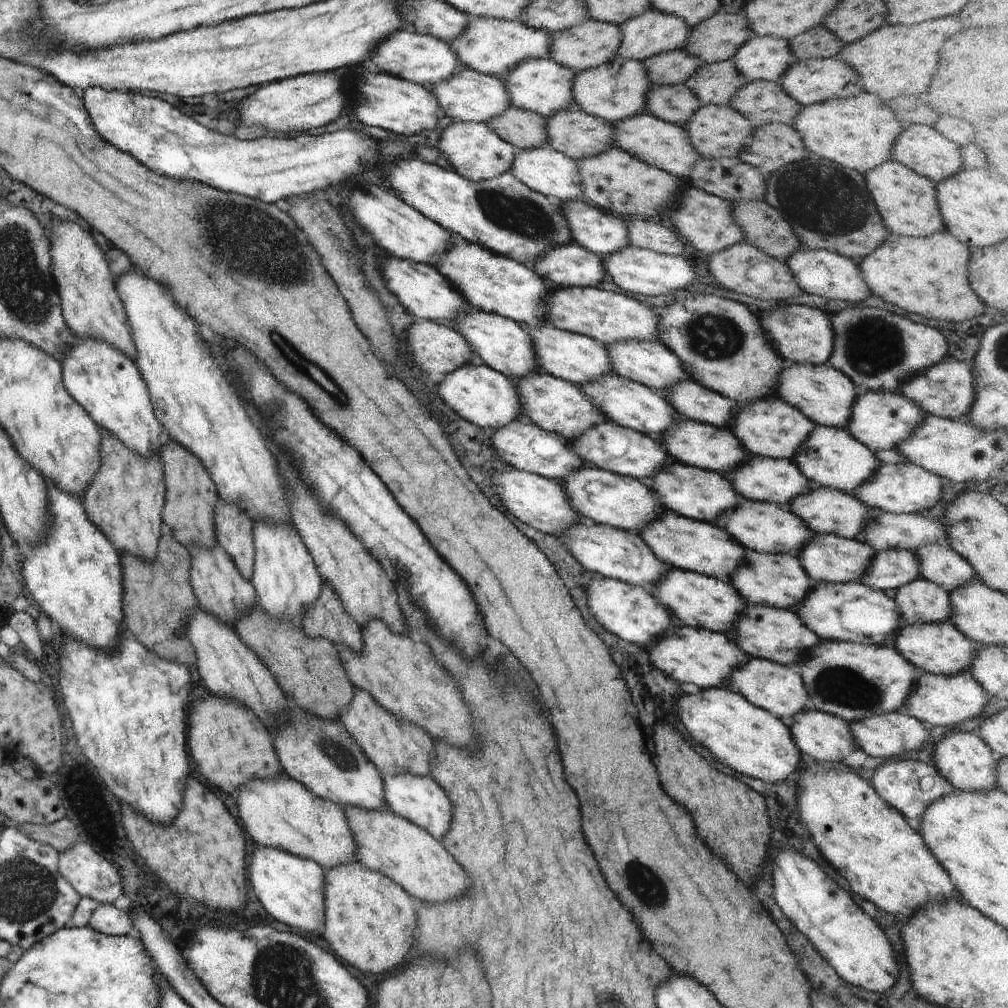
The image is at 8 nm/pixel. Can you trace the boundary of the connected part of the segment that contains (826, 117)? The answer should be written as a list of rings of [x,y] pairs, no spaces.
[[[862,93],[860,96],[802,106],[793,127],[797,129],[808,153],[864,175],[890,159],[891,148],[904,125],[880,98],[872,93]]]

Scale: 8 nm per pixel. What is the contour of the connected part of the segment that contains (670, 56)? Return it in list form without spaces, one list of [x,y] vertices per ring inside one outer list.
[[[685,49],[668,51],[643,60],[653,86],[682,85],[695,72],[700,62]]]

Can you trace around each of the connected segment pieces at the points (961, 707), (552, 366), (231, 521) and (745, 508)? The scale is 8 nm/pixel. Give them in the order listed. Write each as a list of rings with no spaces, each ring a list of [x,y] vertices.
[[[968,669],[952,676],[922,672],[914,690],[905,698],[905,703],[899,708],[899,711],[919,720],[922,724],[954,727],[962,720],[978,716],[986,702],[988,702],[987,692],[977,680],[974,680]]]
[[[540,322],[535,327],[531,327],[528,323],[520,323],[519,326],[530,335],[533,355],[540,372],[551,374],[575,385],[614,373],[606,346],[589,336],[562,330],[550,323]]]
[[[220,498],[214,511],[215,537],[231,556],[240,574],[250,581],[255,563],[255,546],[253,543],[253,522],[251,518],[232,503]]]
[[[738,496],[737,506],[731,511],[726,511],[719,522],[730,536],[746,548],[759,553],[787,554],[799,557],[802,549],[812,540],[814,532],[793,511],[787,507],[774,503],[751,501]]]

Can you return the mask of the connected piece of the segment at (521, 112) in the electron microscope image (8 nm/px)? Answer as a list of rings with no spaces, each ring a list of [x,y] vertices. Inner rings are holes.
[[[513,104],[500,116],[495,116],[486,123],[503,141],[518,151],[540,148],[547,142],[546,119],[537,112]]]

